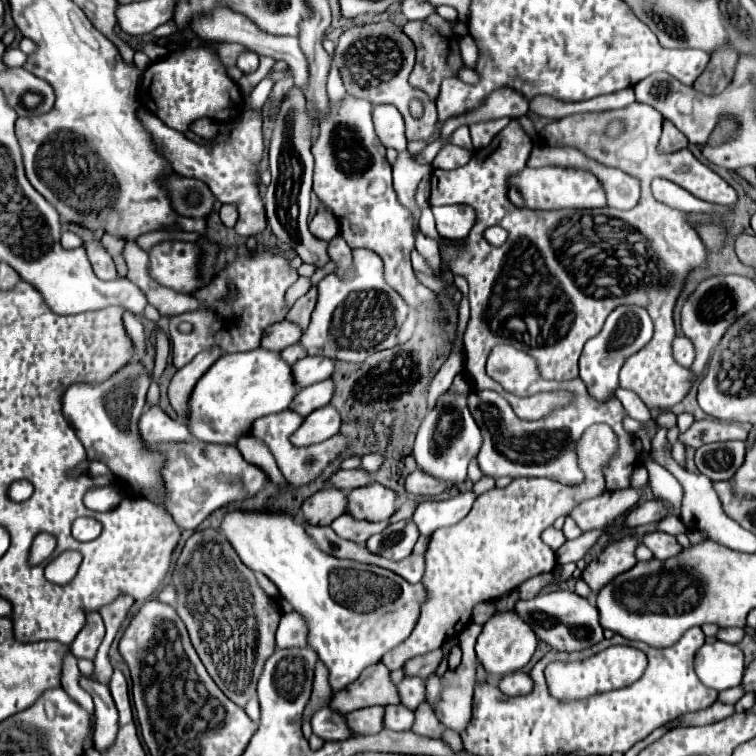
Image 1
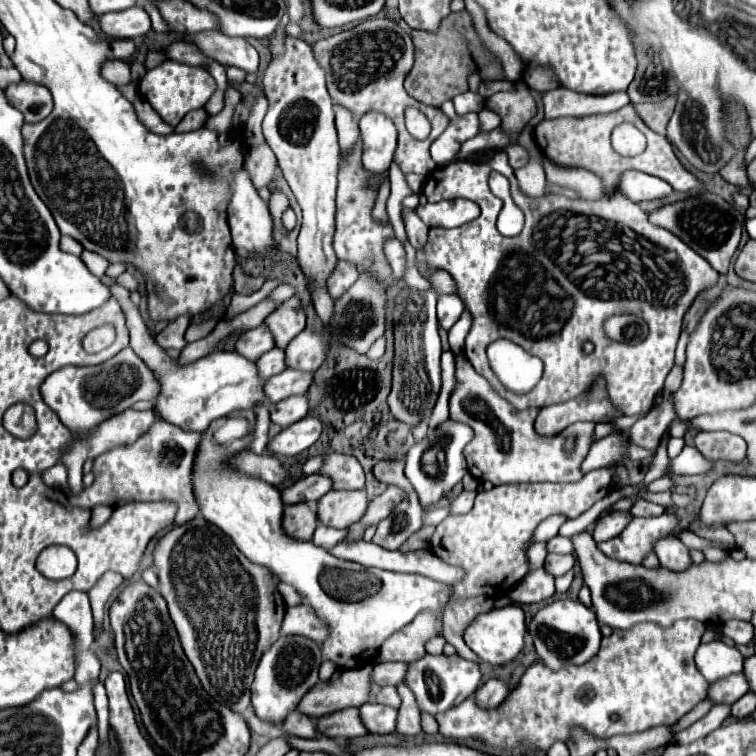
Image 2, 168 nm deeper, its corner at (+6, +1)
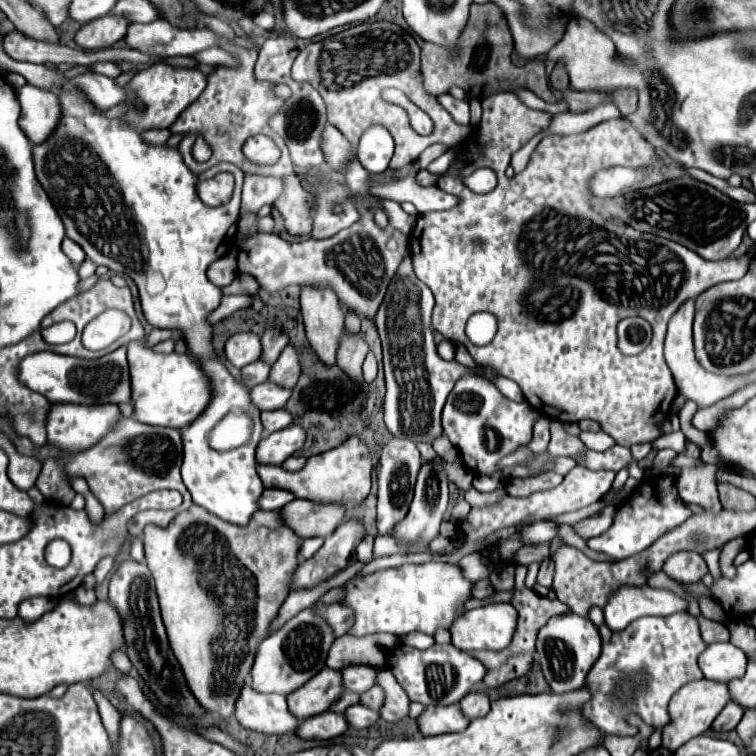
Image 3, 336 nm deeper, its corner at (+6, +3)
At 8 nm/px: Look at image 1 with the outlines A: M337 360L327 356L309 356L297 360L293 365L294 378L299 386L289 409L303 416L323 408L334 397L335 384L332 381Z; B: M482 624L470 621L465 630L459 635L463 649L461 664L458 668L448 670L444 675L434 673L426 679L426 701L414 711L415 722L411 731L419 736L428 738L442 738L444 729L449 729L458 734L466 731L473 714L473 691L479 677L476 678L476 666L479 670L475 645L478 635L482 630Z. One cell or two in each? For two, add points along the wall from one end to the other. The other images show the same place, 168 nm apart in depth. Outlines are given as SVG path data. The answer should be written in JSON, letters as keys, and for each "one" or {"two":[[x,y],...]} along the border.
{"A":{"two":[[330,378],[327,377],[320,381],[315,381],[299,389]]},"B":{"two":[[427,700],[435,716],[445,728]]}}

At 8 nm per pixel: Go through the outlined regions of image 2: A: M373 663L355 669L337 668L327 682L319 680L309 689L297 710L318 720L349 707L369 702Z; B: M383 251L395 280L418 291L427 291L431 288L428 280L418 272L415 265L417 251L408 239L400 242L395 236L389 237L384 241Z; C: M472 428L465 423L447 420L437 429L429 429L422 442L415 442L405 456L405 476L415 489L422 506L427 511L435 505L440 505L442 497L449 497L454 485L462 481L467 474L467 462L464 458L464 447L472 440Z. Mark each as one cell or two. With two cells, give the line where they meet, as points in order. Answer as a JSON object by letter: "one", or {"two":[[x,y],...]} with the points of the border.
{"A":"one","B":{"two":[[403,242],[402,245],[406,259],[402,281]]},"C":"one"}

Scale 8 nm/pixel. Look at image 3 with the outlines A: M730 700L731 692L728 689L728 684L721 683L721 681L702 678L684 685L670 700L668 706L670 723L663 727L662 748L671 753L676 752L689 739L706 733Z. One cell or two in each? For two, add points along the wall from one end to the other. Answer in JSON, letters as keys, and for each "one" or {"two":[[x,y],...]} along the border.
{"A":"one"}

